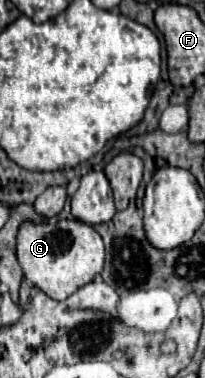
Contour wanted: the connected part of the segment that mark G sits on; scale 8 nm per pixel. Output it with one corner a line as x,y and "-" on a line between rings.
24,220
16,236
16,256
24,278
54,300
66,300
74,290
92,282
104,268
104,246
100,234
80,220

